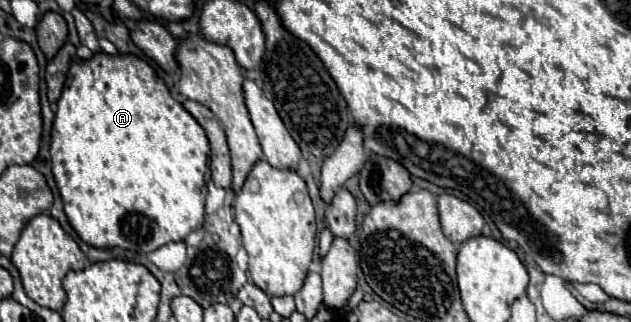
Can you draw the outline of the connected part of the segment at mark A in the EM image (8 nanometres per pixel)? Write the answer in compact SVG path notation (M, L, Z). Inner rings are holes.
M95 53L91 59L77 59L67 75L63 93L57 101L57 111L55 111L55 119L53 119L53 129L51 129L51 161L53 161L53 175L55 175L55 183L57 189L61 193L63 199L63 207L65 207L65 215L71 223L71 227L75 229L75 233L89 245L93 247L101 247L101 249L111 249L111 247L121 247L121 249L129 249L129 251L155 251L157 247L169 243L169 241L183 241L191 231L201 229L203 225L203 207L205 207L205 183L207 183L207 161L209 161L209 143L205 137L203 127L171 97L165 81L155 73L155 69L127 53L117 53L117 55L109 55L109 53Z

